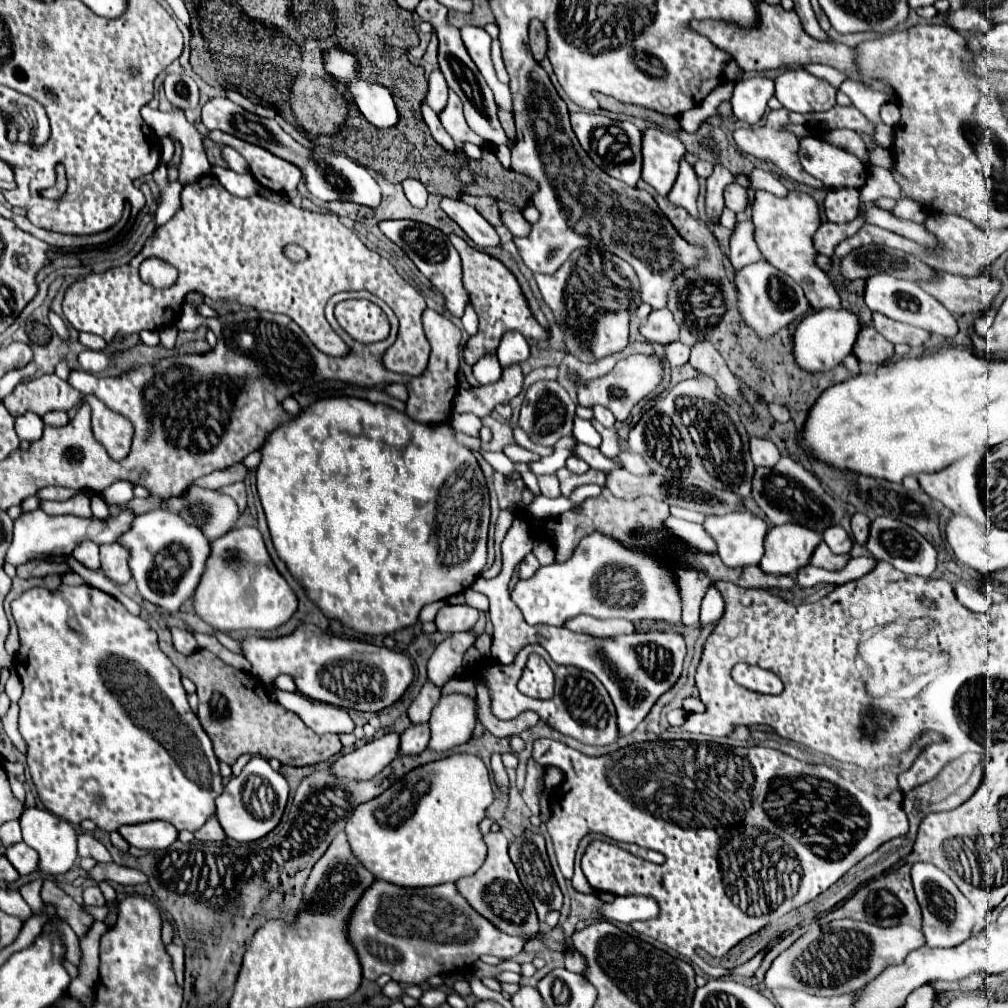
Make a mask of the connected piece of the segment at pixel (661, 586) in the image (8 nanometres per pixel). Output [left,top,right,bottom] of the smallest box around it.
[511,533,681,627]

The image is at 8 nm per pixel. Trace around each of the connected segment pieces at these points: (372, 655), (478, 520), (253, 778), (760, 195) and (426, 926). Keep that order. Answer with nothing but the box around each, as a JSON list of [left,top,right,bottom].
[[241,623,413,711],[257,397,489,635],[217,757,289,843],[753,191,841,311],[349,881,529,985]]

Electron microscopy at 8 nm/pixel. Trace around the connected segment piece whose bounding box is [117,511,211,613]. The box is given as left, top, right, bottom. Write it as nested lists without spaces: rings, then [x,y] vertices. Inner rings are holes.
[[[149,511],[149,513],[143,513],[139,517],[133,519],[131,523],[131,529],[121,533],[117,537],[117,543],[123,545],[127,551],[129,551],[129,569],[133,573],[133,579],[139,587],[139,593],[143,595],[143,599],[147,599],[149,603],[155,603],[163,609],[167,609],[169,613],[177,613],[179,607],[195,593],[203,573],[205,573],[205,565],[207,565],[207,559],[211,555],[211,541],[203,535],[201,527],[197,525],[191,525],[187,523],[185,519],[181,519],[179,515],[175,513],[165,513],[165,511]],[[171,543],[177,543],[181,545],[181,549],[187,553],[189,557],[189,567],[187,571],[175,581],[175,587],[169,591],[169,593],[157,593],[151,589],[151,569],[155,565],[155,555],[165,551]]]

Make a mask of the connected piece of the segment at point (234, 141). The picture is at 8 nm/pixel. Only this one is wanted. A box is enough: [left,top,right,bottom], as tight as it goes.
[209,131,301,193]

